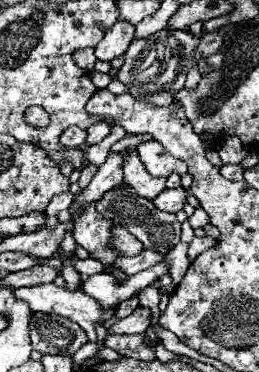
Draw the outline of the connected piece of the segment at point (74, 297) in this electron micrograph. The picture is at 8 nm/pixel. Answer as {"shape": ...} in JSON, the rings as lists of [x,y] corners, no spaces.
{"shape":[[[40,284],[30,288],[16,288],[16,298],[30,304],[34,312],[60,314],[80,324],[88,334],[90,342],[97,341],[96,322],[106,322],[114,316],[114,308],[102,308],[96,298],[84,294],[82,290],[58,288],[56,284]]]}

